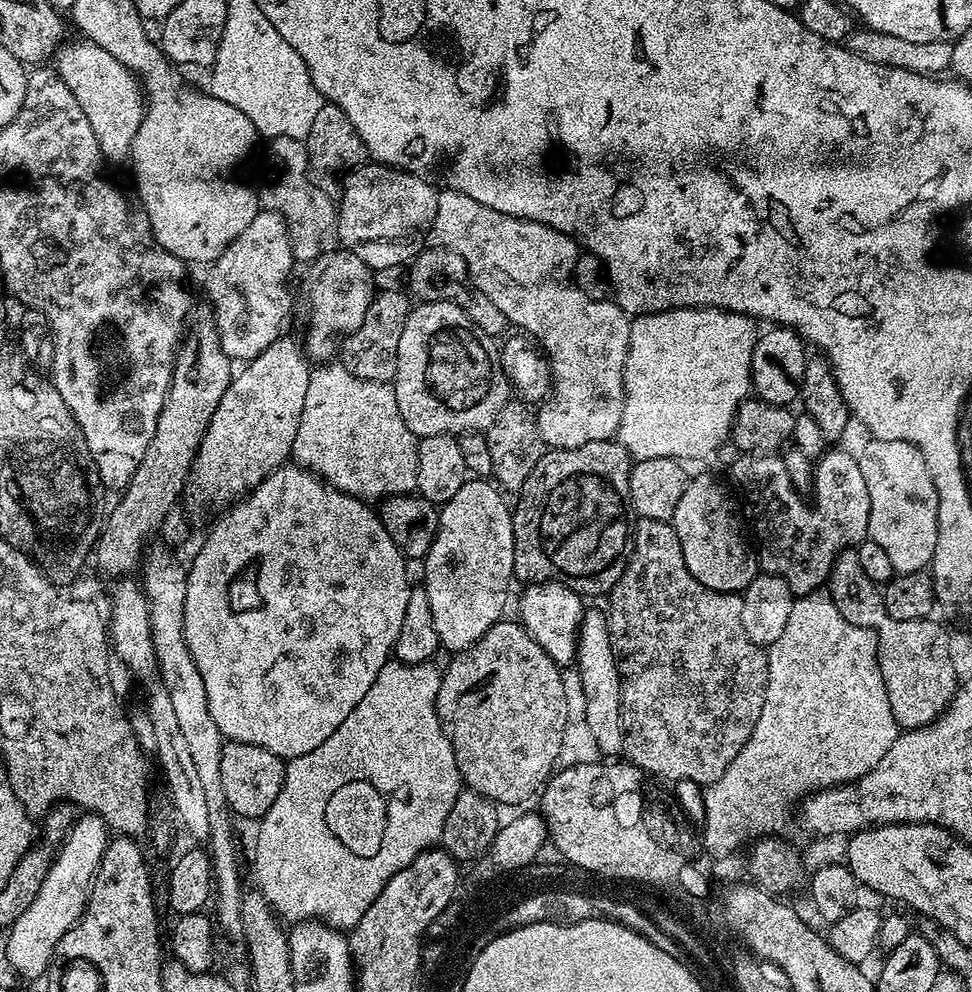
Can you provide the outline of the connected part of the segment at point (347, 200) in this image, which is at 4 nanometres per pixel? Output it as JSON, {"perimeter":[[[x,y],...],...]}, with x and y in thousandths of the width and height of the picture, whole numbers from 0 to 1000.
{"perimeter":[[[374,163],[355,177],[344,227],[351,246],[382,272],[419,267],[435,251],[450,218],[450,191],[432,177],[390,163]]]}

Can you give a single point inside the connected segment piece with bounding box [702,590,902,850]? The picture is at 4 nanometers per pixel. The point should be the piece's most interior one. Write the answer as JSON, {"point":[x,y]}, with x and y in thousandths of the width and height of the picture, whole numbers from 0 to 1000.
{"point":[850,725]}

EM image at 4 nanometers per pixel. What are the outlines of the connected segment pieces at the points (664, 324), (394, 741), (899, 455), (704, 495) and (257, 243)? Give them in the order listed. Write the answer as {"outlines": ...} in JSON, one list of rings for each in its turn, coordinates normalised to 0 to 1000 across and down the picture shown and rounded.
{"outlines":[[[[690,310],[684,315],[674,315],[668,319],[655,319],[648,326],[648,345],[644,353],[644,369],[642,370],[642,408],[636,443],[646,455],[651,465],[665,462],[689,462],[701,466],[716,464],[719,460],[728,460],[736,452],[741,452],[750,443],[753,434],[753,420],[763,404],[771,402],[774,390],[772,377],[772,361],[778,348],[780,338],[779,324],[773,319],[764,319],[758,315],[744,315],[742,310]]],[[[406,663],[400,664],[399,668],[393,671],[393,675],[389,675],[389,683],[385,683],[385,692],[377,696],[377,704],[372,704],[372,708],[364,712],[364,716],[358,721],[356,728],[352,728],[352,732],[348,732],[348,736],[344,736],[344,740],[340,740],[340,744],[335,744],[335,748],[331,748],[327,756],[319,756],[319,760],[311,760],[307,764],[295,767],[290,796],[286,796],[286,804],[282,804],[282,813],[278,813],[278,817],[274,817],[274,821],[266,828],[267,836],[263,839],[263,860],[259,863],[259,875],[263,878],[262,894],[271,901],[285,924],[293,928],[296,926],[296,929],[311,927],[332,929],[338,935],[360,938],[370,928],[372,921],[377,921],[381,909],[389,905],[393,893],[397,893],[397,889],[401,889],[401,885],[405,885],[409,877],[422,873],[422,869],[426,869],[426,865],[430,865],[430,861],[434,861],[439,855],[448,855],[453,851],[455,833],[459,833],[459,821],[463,821],[463,813],[467,813],[467,804],[471,804],[471,800],[475,797],[475,787],[465,749],[453,731],[449,719],[449,705],[455,677],[452,672],[449,674],[447,669],[444,667],[416,669]]],[[[906,444],[896,446],[889,452],[885,464],[887,482],[891,486],[891,495],[895,497],[895,526],[893,540],[912,554],[916,561],[919,578],[950,577],[961,563],[961,550],[965,546],[965,494],[961,494],[961,482],[953,470],[953,462],[939,448],[931,444]]],[[[713,479],[709,483],[689,527],[695,533],[695,541],[702,550],[702,563],[706,563],[710,579],[714,579],[714,583],[718,583],[722,591],[730,591],[730,595],[740,597],[761,599],[779,581],[779,570],[770,569],[765,536],[761,533],[761,524],[757,521],[752,506],[749,505],[749,496],[735,481]]],[[[264,213],[261,224],[233,248],[233,252],[223,262],[218,263],[214,274],[214,302],[218,305],[217,322],[222,328],[226,342],[226,351],[243,365],[261,362],[274,349],[289,342],[288,330],[296,319],[296,277],[300,274],[300,240],[294,225],[285,214]]]]}

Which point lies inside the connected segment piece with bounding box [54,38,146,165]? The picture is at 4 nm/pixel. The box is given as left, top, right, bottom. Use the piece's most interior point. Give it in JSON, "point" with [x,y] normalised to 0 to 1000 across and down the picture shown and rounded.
{"point":[114,97]}

